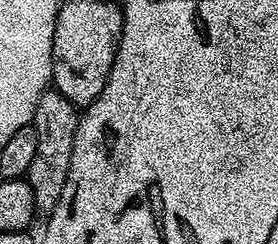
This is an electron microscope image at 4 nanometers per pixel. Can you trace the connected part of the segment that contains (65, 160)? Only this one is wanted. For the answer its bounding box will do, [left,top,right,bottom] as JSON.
[25,87,80,214]

